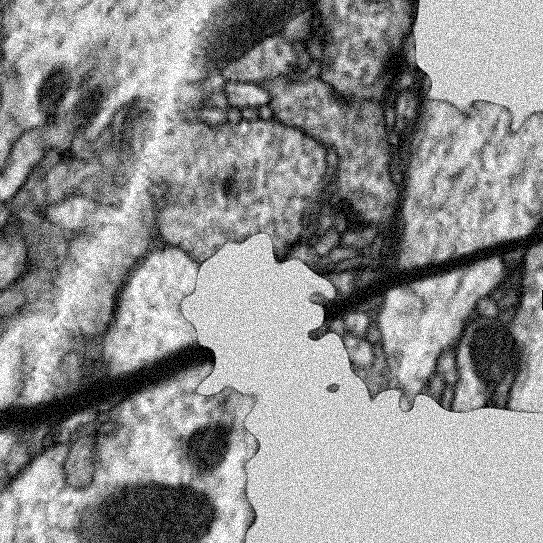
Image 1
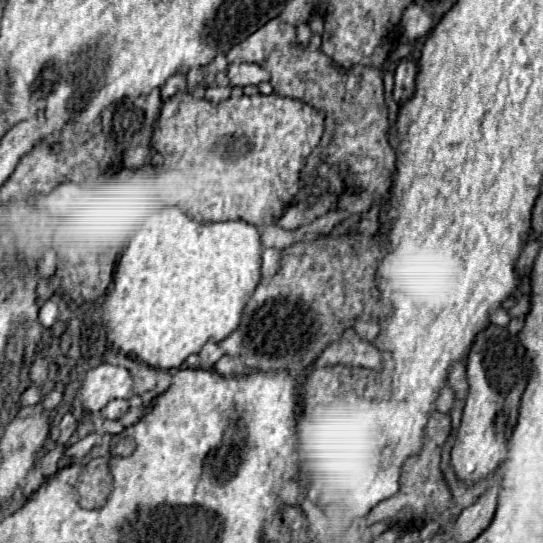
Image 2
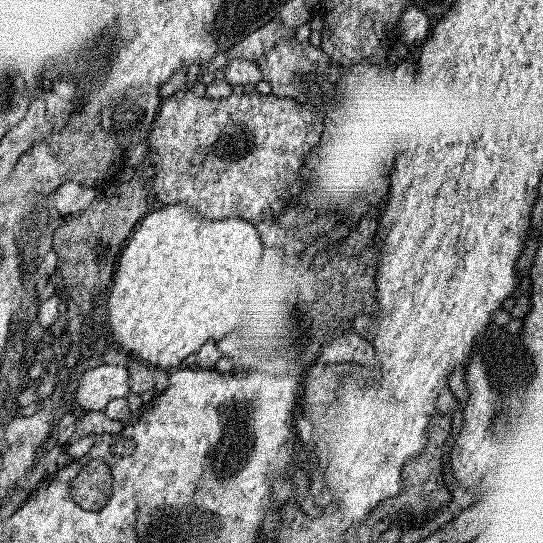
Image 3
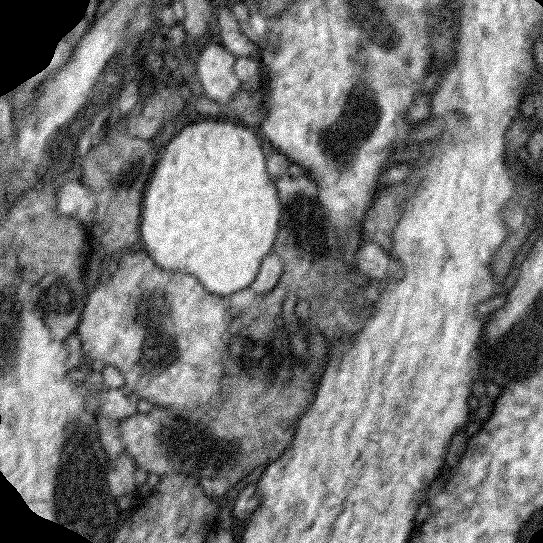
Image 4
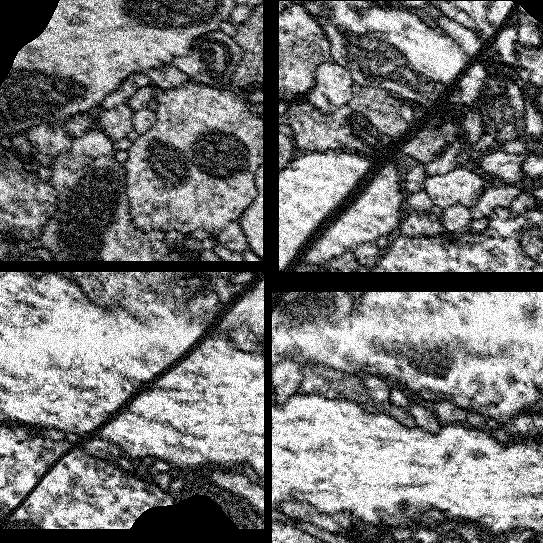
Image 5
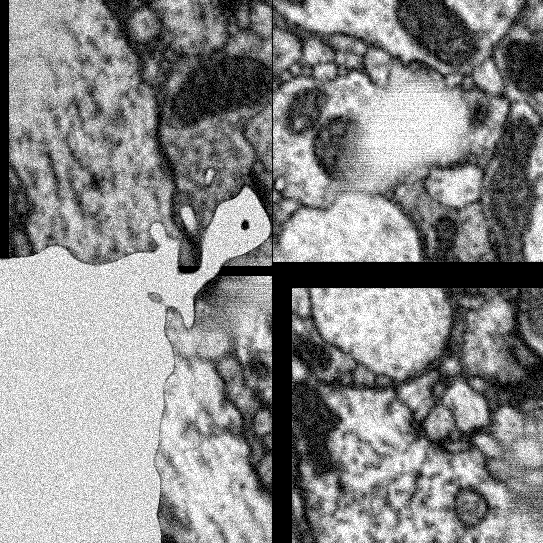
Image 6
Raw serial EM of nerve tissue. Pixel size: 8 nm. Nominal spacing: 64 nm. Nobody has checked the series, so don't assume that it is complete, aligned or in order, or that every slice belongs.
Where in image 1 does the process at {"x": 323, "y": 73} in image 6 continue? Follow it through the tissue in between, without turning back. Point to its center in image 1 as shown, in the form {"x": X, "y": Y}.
{"x": 203, "y": 115}

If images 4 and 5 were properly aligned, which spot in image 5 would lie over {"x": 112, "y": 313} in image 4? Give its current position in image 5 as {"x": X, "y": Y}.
{"x": 212, "y": 118}

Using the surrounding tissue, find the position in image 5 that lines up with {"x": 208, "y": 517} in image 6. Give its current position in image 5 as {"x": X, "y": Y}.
{"x": 426, "y": 485}

